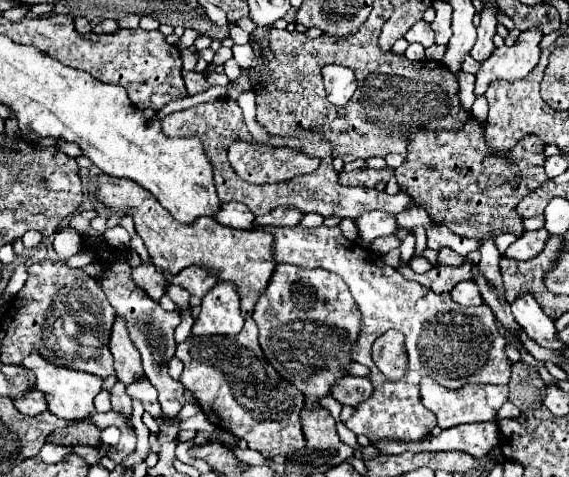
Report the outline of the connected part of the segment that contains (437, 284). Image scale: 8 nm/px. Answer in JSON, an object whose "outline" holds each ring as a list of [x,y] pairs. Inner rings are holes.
{"outline":[[[464,261],[462,267],[432,267],[430,271],[422,273],[422,275],[416,275],[408,263],[406,265],[400,265],[398,271],[410,279],[410,281],[418,281],[420,285],[424,285],[426,289],[434,291],[434,293],[450,293],[460,281],[468,281],[472,279],[472,263],[470,261]]]}

